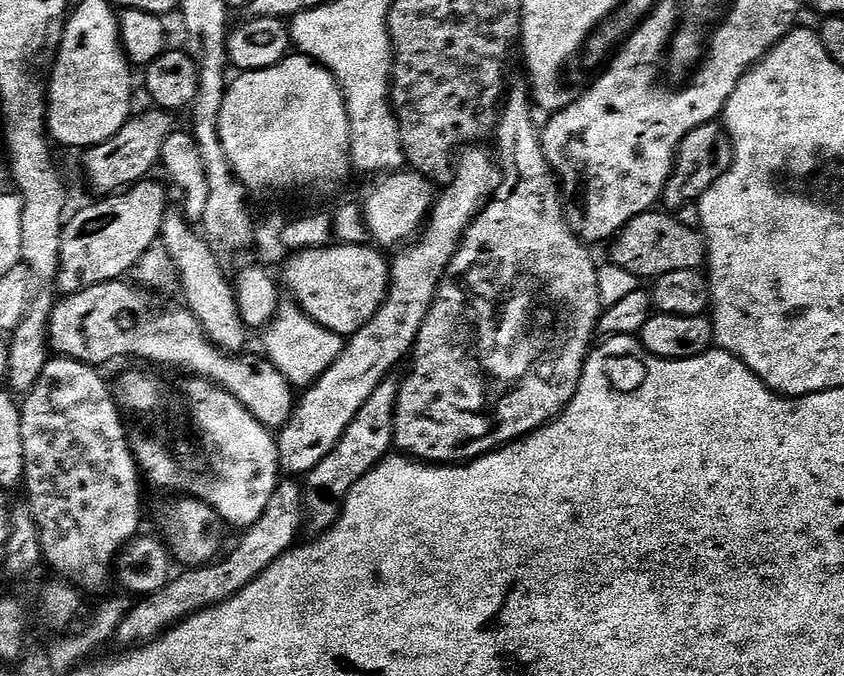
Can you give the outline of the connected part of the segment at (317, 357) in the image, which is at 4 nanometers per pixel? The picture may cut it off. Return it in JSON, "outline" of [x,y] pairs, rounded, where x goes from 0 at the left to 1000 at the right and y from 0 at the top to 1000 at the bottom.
{"outline":[[[350,447],[333,448],[331,462],[315,487],[315,496],[318,499],[314,500],[313,509],[318,513],[316,531],[355,577],[372,567],[391,543],[410,507],[409,499],[386,488],[380,479],[368,473]]]}

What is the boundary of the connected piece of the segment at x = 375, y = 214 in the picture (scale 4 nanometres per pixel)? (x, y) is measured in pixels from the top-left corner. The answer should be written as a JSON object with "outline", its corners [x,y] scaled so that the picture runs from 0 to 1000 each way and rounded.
{"outline":[[[487,251],[461,254],[451,259],[436,278],[431,290],[429,315],[437,351],[451,368],[473,368],[485,359],[501,339],[512,318],[512,305],[517,300],[518,286],[512,284],[513,268],[508,262]]]}

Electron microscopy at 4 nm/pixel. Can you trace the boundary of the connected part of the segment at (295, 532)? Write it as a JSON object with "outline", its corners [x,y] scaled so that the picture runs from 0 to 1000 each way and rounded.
{"outline":[[[351,707],[333,709],[332,717],[325,725],[320,743],[315,743],[315,754],[306,772],[288,788],[284,806],[262,831],[252,831],[241,839],[224,839],[214,845],[214,852],[205,851],[194,868],[185,876],[161,888],[161,895],[147,919],[140,926],[136,945],[147,956],[165,956],[184,947],[192,935],[198,935],[205,923],[213,922],[229,905],[242,899],[252,899],[256,893],[273,886],[296,859],[323,834],[334,818],[341,815],[357,797],[355,780],[363,775],[360,754],[360,723],[357,712]]]}

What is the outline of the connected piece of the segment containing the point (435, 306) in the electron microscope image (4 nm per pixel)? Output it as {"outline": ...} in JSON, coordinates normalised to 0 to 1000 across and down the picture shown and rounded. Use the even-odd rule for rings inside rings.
{"outline":[[[616,115],[608,124],[605,120],[604,129],[596,143],[595,158],[591,161],[585,191],[588,219],[592,223],[590,271],[586,274],[585,288],[551,340],[550,349],[545,354],[545,362],[540,365],[538,382],[531,391],[531,398],[526,401],[525,414],[517,425],[517,438],[512,442],[509,459],[500,476],[500,488],[493,501],[493,513],[486,522],[488,546],[485,547],[483,558],[474,568],[464,642],[467,663],[470,670],[487,675],[499,683],[506,683],[508,678],[524,678],[526,672],[531,672],[533,660],[538,660],[538,648],[543,648],[543,633],[555,633],[555,636],[559,633],[557,639],[562,639],[562,642],[576,639],[578,645],[590,639],[595,630],[600,630],[602,609],[607,612],[607,636],[616,636],[616,646],[624,645],[635,633],[641,633],[643,627],[659,620],[680,589],[687,556],[692,550],[692,536],[697,531],[699,510],[703,507],[701,491],[704,497],[709,485],[713,460],[709,441],[709,391],[701,386],[701,379],[697,374],[700,373],[698,362],[682,348],[674,321],[671,318],[671,308],[668,314],[668,302],[664,297],[665,274],[661,271],[654,247],[647,240],[647,228],[640,214],[641,191],[637,183],[635,189],[635,178],[630,173],[630,166],[633,167],[633,149],[624,117]],[[571,592],[597,595],[597,601],[595,601],[595,607],[581,607],[581,604],[576,607],[576,604],[569,604]]]}

